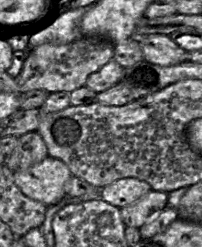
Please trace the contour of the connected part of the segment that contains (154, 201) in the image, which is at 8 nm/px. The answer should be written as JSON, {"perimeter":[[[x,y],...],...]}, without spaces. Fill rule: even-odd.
{"perimeter":[[[151,190],[135,203],[120,209],[121,219],[126,227],[140,229],[167,207],[168,193]]]}

